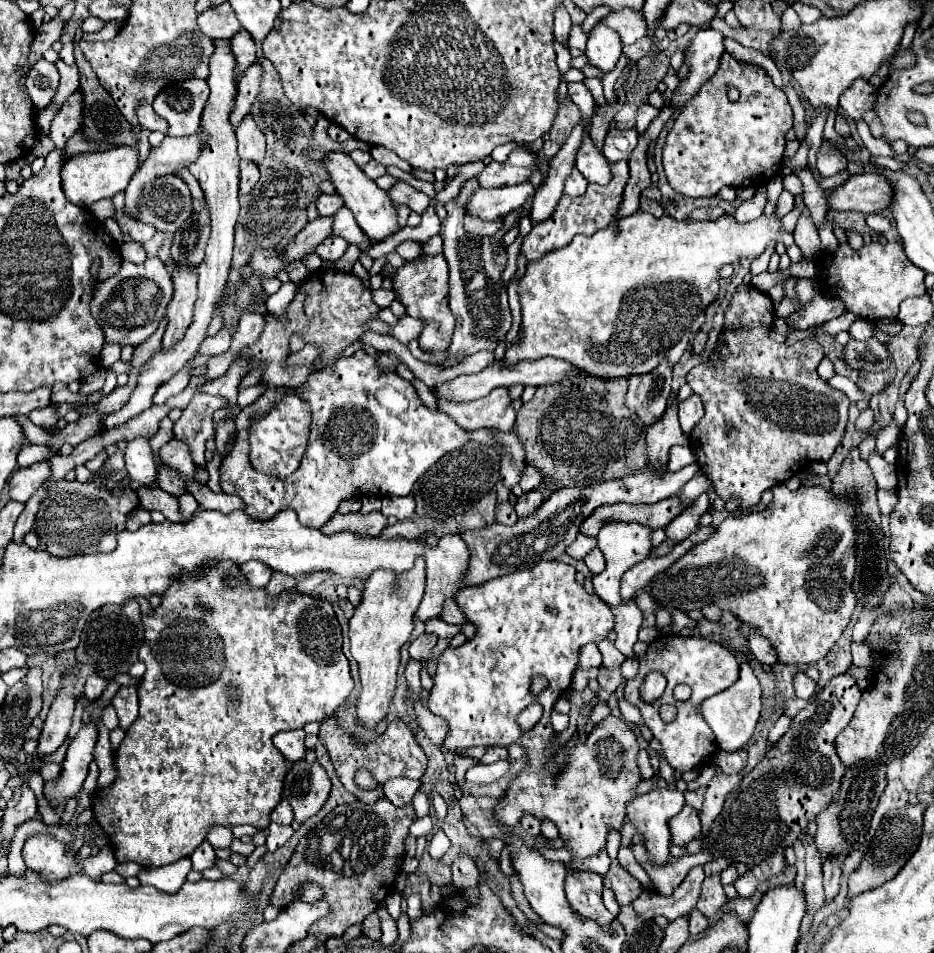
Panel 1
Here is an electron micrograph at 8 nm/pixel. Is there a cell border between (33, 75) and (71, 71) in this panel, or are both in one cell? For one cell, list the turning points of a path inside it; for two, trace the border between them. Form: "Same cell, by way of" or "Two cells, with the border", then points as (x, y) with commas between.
Two cells, with the border (52, 103), (54, 93), (57, 93), (58, 85), (60, 84), (60, 74), (57, 70), (56, 64)

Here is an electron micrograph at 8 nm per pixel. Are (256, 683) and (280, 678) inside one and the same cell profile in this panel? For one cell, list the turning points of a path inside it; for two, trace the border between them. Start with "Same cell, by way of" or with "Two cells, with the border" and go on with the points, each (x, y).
Same cell, by way of (271, 684)

